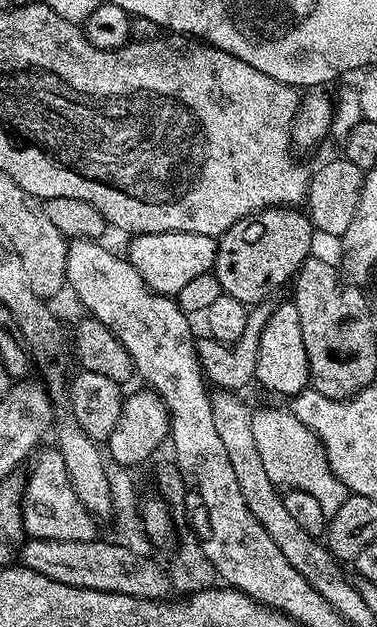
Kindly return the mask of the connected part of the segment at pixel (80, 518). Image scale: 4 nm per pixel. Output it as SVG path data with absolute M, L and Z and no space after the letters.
M55 447L44 449L36 454L32 462L33 470L27 473L25 496L21 499L21 514L26 534L30 538L43 541L94 540L98 536L98 522L94 514L83 507L79 495L75 495L75 487L63 463L63 455Z

